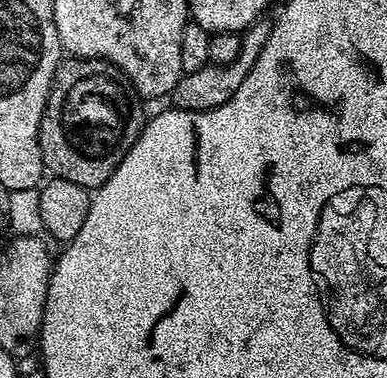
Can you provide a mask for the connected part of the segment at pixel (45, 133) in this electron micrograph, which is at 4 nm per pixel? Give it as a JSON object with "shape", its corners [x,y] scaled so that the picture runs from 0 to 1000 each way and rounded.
{"shape":[[[160,153],[137,196],[101,331],[101,384],[119,455],[233,500],[261,495],[349,384],[380,302],[333,206],[271,156]]]}

